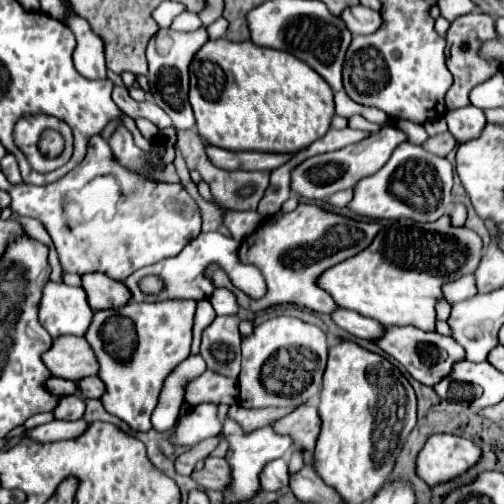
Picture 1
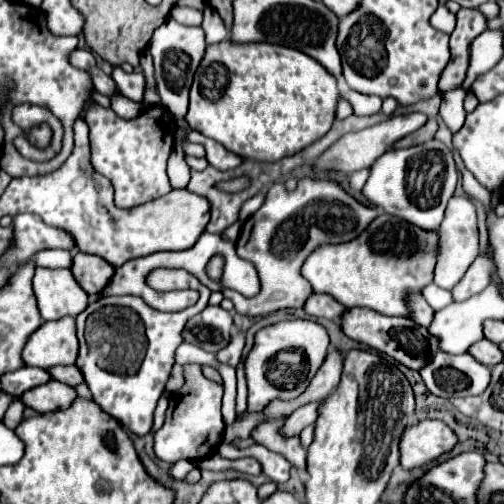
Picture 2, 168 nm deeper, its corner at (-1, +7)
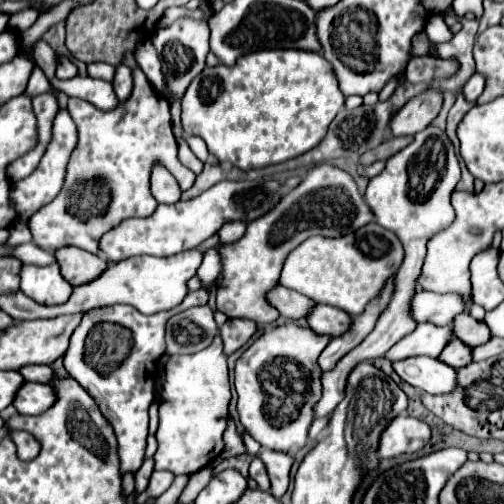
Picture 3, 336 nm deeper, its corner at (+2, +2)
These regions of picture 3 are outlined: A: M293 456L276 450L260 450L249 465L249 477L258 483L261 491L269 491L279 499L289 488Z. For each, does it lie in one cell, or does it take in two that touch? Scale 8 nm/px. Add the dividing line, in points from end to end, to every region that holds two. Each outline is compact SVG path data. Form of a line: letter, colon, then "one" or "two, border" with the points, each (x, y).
A: two, border (257, 455), (265, 466), (271, 489)

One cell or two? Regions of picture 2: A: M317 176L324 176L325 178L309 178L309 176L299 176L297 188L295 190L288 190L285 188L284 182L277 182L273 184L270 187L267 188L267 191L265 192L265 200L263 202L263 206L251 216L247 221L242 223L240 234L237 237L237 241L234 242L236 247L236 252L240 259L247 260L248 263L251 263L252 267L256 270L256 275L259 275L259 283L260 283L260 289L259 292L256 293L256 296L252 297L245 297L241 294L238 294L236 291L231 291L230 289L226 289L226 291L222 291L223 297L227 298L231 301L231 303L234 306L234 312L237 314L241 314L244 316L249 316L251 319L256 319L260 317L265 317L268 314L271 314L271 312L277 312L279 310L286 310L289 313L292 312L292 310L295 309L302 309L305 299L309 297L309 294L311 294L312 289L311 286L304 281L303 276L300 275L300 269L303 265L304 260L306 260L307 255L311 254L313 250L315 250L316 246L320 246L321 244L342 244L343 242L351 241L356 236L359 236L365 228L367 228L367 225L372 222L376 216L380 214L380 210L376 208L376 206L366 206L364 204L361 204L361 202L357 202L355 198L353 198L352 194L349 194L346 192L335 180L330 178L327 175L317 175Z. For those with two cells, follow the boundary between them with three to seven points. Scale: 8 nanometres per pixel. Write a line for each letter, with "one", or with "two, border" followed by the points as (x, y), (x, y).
A: one

